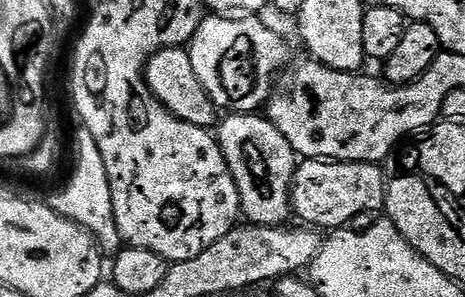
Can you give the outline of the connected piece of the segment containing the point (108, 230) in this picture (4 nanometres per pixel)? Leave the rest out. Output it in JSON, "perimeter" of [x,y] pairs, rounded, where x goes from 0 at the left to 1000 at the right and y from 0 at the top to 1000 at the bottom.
{"perimeter":[[[166,431],[163,448],[163,572],[155,599],[140,616],[99,687],[142,741],[168,751],[213,818],[226,855],[241,859],[260,835],[262,815],[254,751],[245,737],[245,684],[237,657],[237,603],[228,589],[228,562],[219,549],[219,508],[211,508],[211,481],[185,431]]]}

